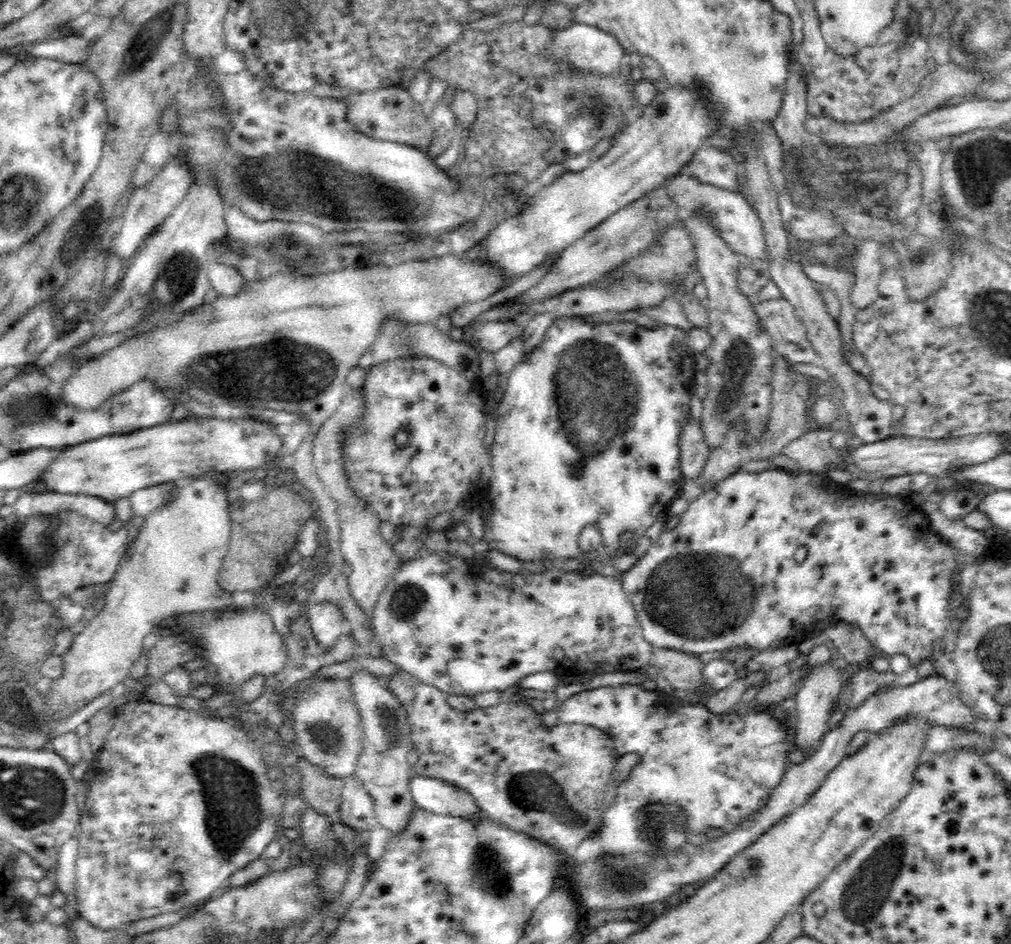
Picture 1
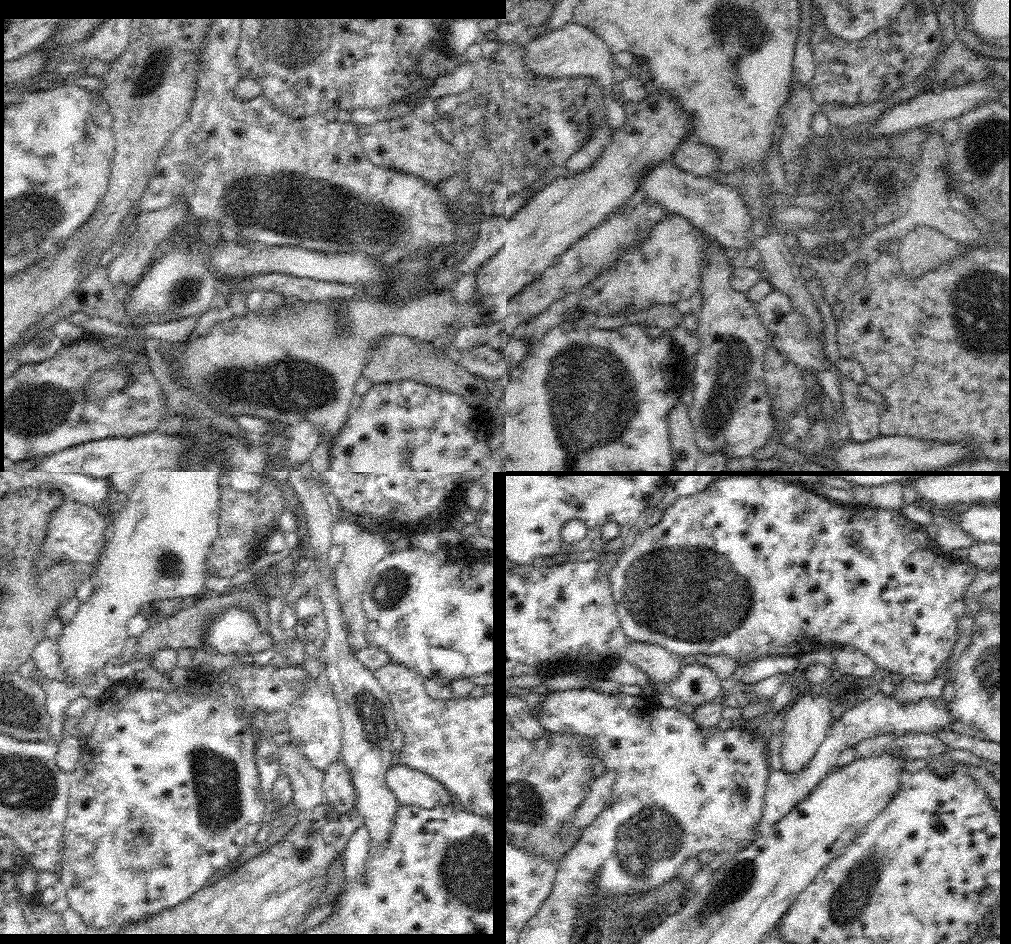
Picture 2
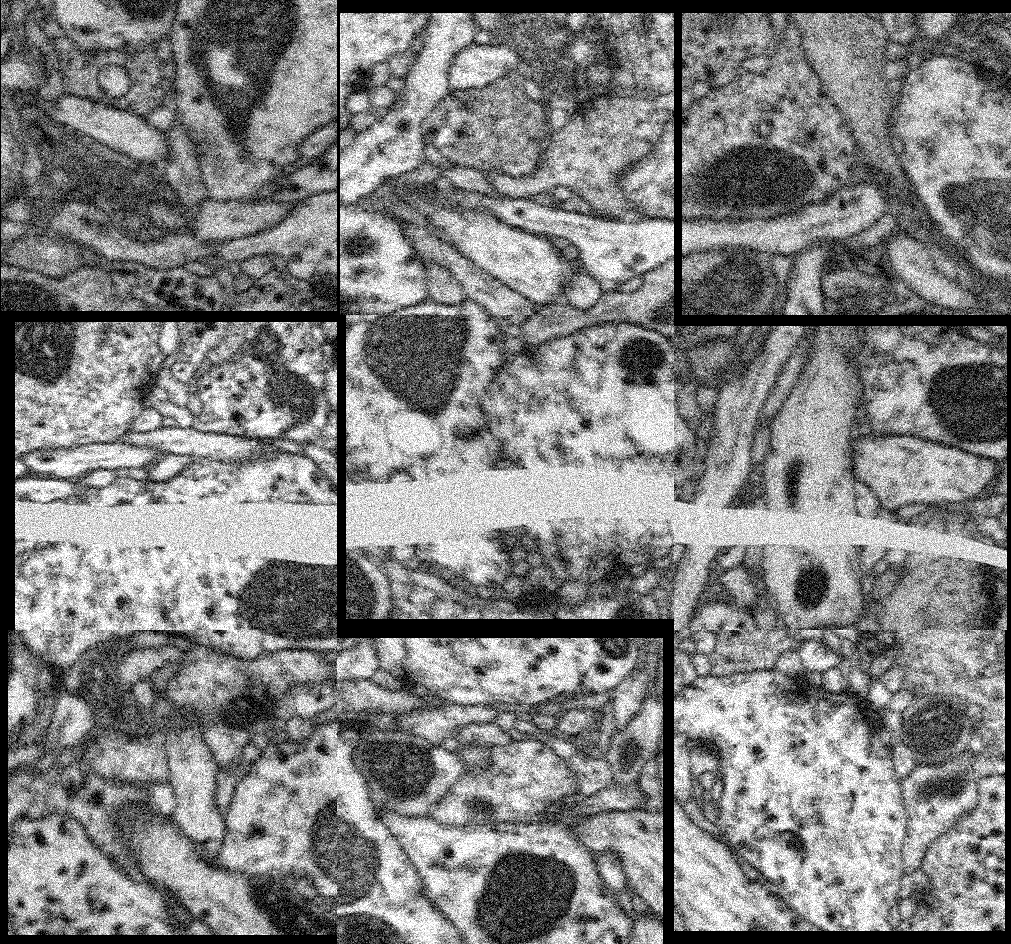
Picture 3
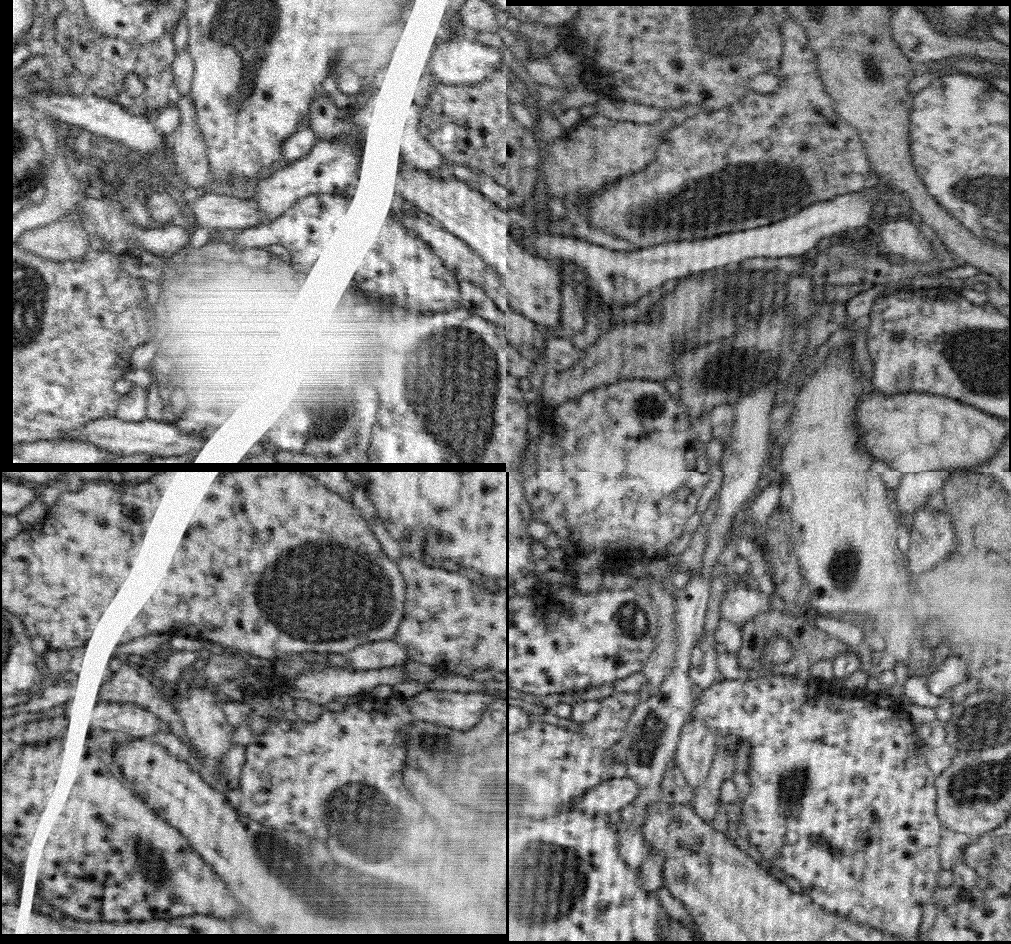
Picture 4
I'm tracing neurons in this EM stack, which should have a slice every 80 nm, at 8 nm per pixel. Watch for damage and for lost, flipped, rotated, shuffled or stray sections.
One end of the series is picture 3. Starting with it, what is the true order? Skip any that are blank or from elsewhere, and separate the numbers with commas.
3, 4, 2, 1

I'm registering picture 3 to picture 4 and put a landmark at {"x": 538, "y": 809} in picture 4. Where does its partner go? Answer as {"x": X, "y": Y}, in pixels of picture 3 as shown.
{"x": 516, "y": 821}

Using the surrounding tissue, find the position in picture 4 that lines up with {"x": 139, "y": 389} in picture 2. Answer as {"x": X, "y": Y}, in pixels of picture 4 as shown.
{"x": 883, "y": 343}

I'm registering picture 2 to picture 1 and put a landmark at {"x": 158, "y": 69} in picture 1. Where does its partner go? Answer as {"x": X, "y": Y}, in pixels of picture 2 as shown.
{"x": 162, "y": 102}

